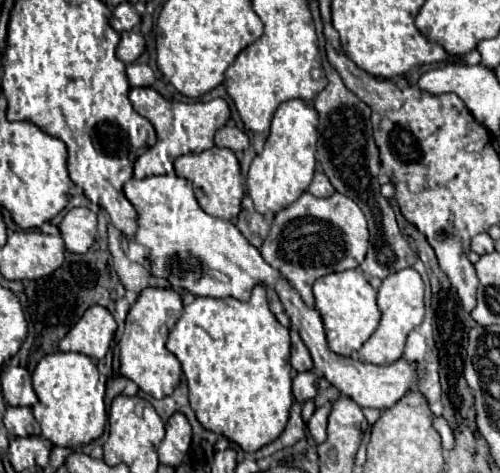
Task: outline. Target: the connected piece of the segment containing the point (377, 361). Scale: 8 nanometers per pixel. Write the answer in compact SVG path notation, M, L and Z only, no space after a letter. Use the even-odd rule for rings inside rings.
M402 269L386 277L378 289L378 309L382 311L380 325L358 351L358 361L372 365L392 365L404 355L408 333L416 329L424 319L424 283L420 275L414 269Z

